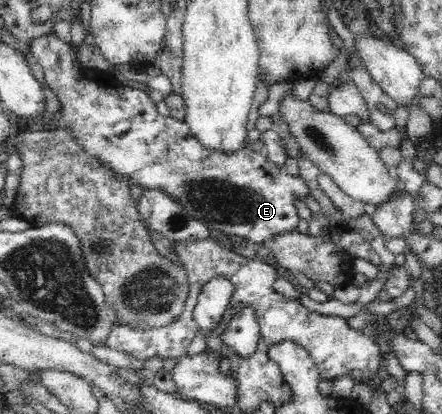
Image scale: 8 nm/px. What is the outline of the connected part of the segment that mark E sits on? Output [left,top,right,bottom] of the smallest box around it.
[29,34,312,247]

